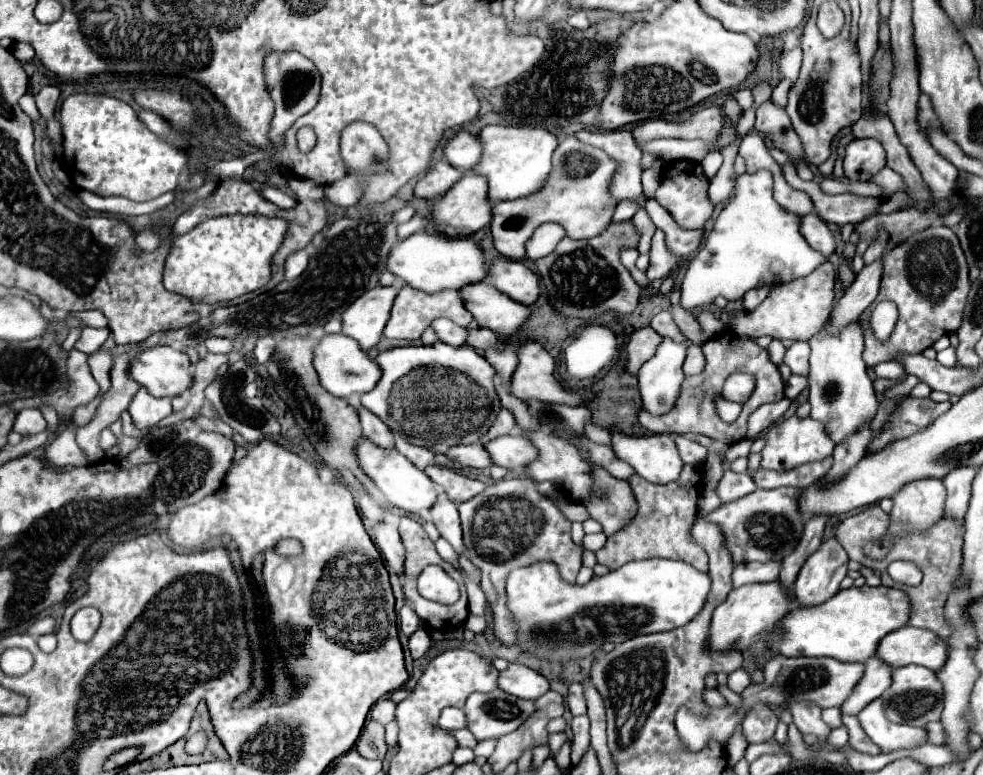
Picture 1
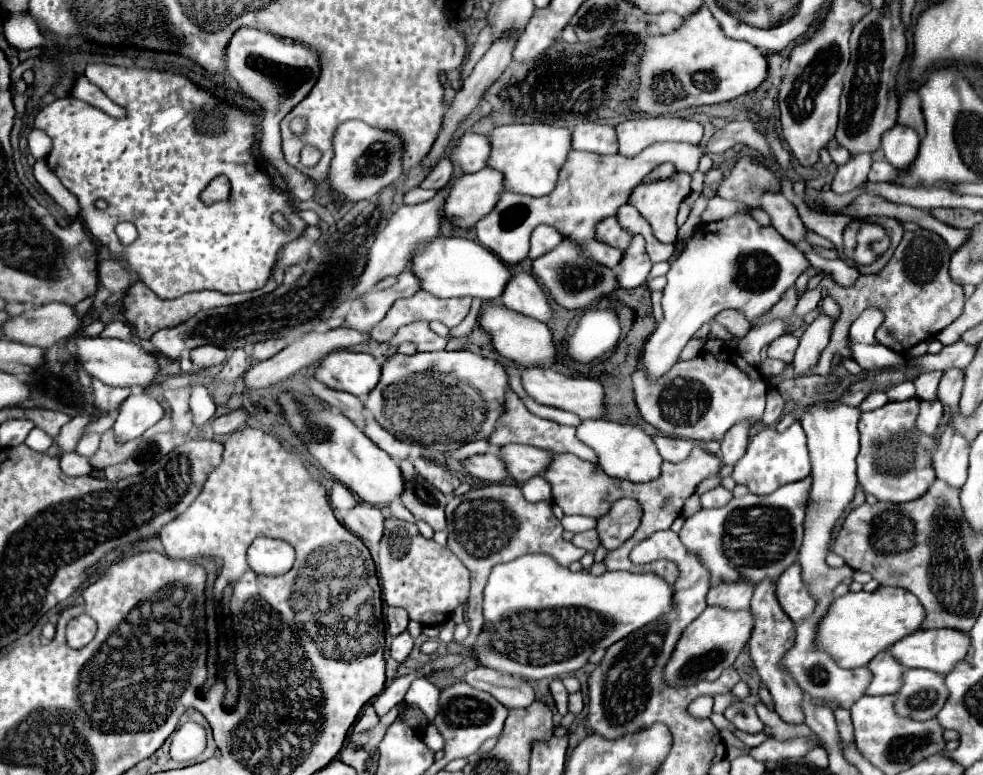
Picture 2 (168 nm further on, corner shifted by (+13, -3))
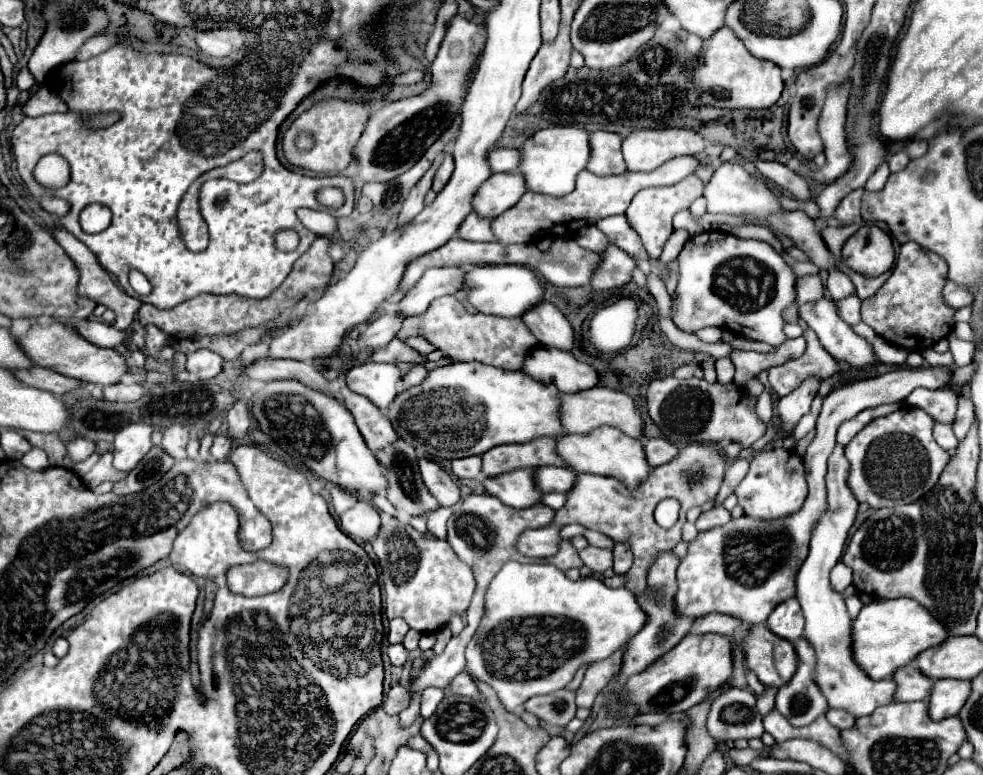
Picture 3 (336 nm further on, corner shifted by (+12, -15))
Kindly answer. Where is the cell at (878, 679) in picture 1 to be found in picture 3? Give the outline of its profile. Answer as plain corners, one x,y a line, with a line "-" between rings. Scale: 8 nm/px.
903,666
893,672
893,682
897,684
893,702
913,702
913,700
927,700
933,680
923,676
915,666

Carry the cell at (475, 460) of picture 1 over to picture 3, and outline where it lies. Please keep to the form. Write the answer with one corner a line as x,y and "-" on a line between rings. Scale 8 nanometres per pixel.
529,468
511,470
495,478
483,478
481,484
489,494
513,508
529,508
541,500
541,492
537,490

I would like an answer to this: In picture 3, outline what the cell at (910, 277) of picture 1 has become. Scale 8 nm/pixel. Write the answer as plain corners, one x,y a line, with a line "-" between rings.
915,242
901,246
895,270
887,282
861,304
861,318
869,324
877,336
885,342
913,350
925,350
937,344
941,338
947,338
951,332
951,322
955,326
955,308
945,304
943,286
947,282
947,262
935,252
923,250

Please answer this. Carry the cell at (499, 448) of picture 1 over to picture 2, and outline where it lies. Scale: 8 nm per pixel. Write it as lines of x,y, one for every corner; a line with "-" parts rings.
508,444
500,448
500,456
516,482
526,482
532,476
540,476
548,468
548,462
552,462
552,452
524,444

